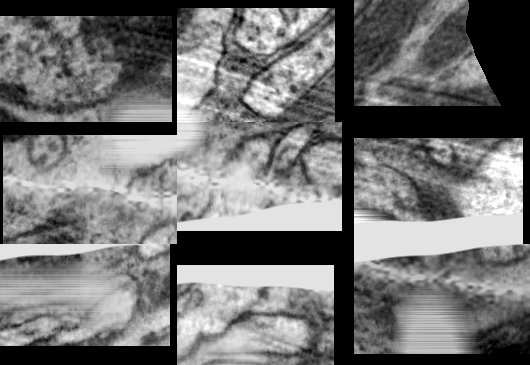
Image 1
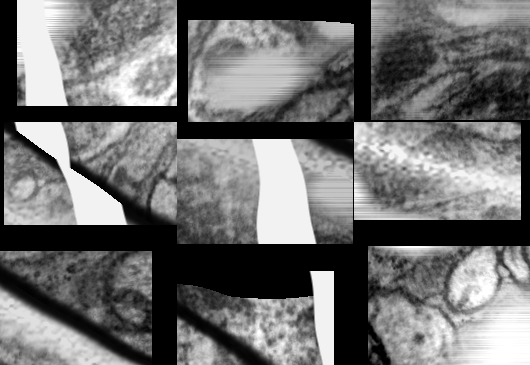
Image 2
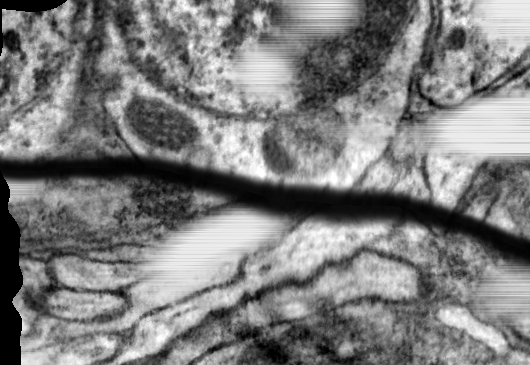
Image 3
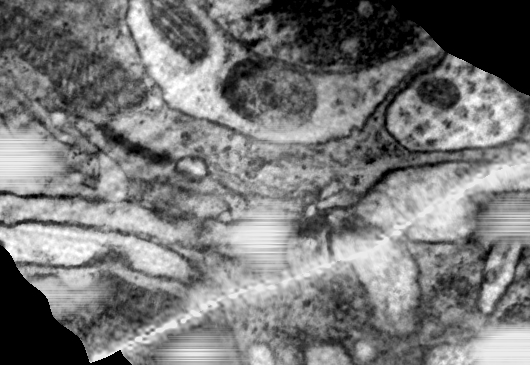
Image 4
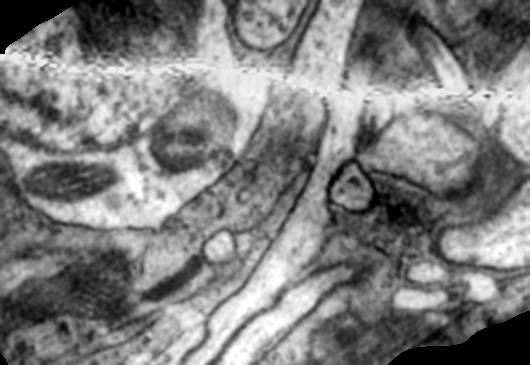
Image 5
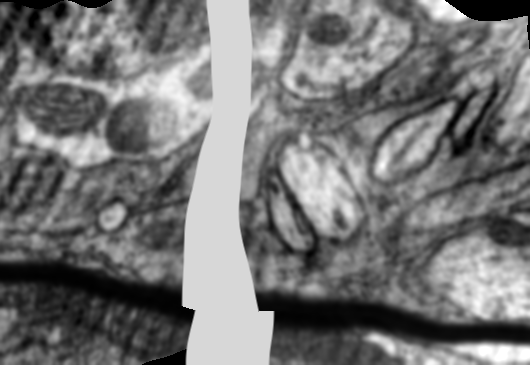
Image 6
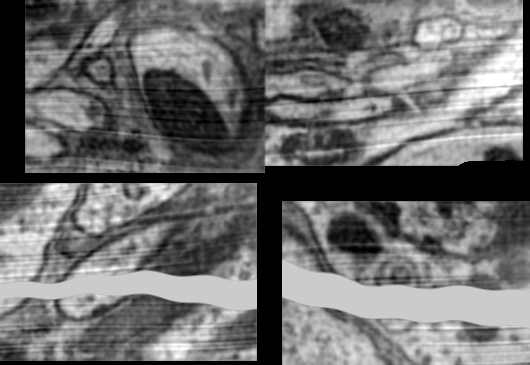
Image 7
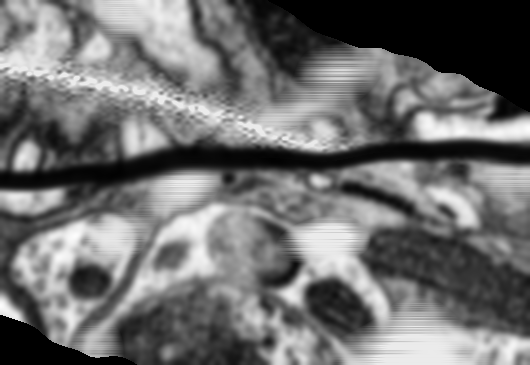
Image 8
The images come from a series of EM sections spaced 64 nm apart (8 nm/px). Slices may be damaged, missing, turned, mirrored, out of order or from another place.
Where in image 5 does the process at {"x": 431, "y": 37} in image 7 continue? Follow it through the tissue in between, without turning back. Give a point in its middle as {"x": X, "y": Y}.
{"x": 221, "y": 248}

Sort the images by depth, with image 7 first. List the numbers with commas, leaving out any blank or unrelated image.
7, 1, 3, 5, 4, 8, 2, 6

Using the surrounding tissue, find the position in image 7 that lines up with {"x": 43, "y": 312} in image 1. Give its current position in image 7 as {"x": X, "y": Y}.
{"x": 310, "y": 63}

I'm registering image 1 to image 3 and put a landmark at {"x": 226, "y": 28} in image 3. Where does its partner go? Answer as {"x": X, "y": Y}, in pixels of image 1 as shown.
{"x": 43, "y": 22}

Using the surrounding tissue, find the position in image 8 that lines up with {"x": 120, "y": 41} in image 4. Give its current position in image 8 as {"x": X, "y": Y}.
{"x": 408, "y": 295}

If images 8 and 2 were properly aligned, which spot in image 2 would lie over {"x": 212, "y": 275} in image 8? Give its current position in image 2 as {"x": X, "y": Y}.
{"x": 111, "y": 79}

